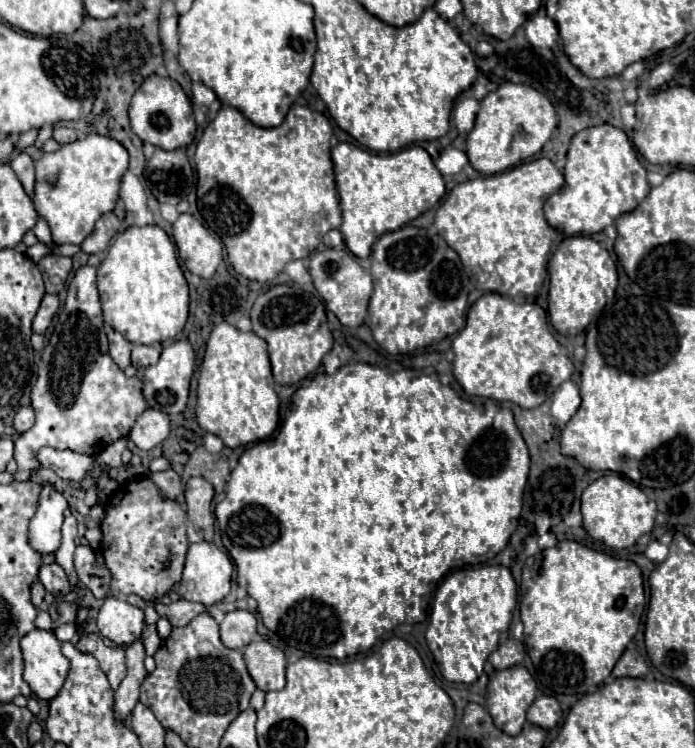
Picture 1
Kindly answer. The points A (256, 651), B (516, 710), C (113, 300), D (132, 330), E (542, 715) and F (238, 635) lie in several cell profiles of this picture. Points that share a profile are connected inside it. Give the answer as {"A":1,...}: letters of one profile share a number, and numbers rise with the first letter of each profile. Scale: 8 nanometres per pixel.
{"A":1,"B":2,"C":3,"D":3,"E":4,"F":5}

